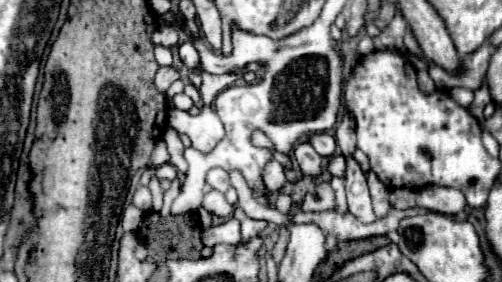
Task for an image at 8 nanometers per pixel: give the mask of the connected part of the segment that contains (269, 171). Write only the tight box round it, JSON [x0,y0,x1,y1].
[262,160,286,192]

